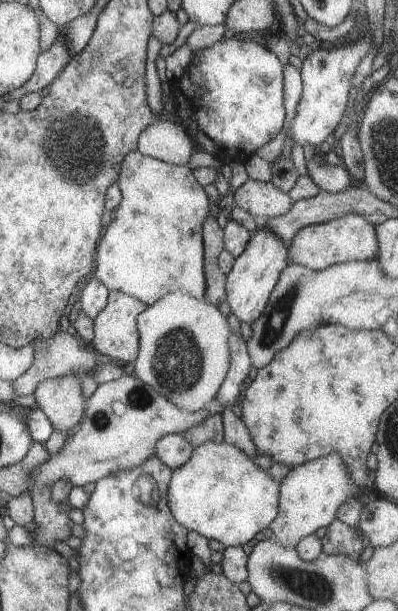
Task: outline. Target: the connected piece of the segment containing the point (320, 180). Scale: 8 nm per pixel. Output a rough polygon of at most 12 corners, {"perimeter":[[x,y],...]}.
{"perimeter":[[305,162],[308,177],[326,193],[355,184],[342,166]]}

